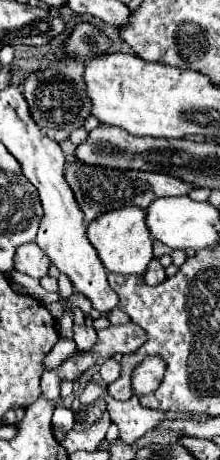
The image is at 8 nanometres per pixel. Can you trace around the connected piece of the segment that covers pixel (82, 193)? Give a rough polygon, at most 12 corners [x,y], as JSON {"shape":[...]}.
{"shape":[[66,160],[84,220],[184,196],[190,184],[154,172]]}

